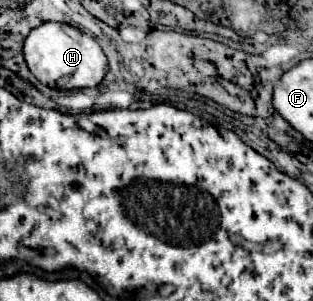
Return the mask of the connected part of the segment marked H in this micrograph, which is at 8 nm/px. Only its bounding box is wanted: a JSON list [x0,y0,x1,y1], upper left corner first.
[23,22,107,90]

